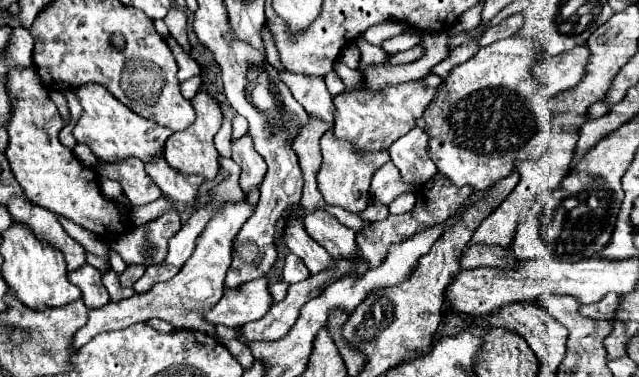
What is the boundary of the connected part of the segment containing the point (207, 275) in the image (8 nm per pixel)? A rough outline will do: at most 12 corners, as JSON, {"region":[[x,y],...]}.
{"region":[[247,203],[209,221],[173,279],[91,309],[75,349],[153,317],[205,331]]}

